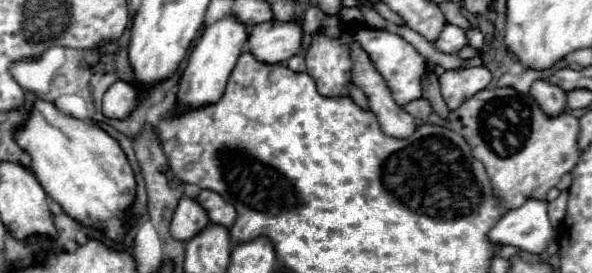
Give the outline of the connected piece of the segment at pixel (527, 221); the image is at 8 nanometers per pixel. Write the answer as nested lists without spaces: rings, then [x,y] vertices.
[[[528,200],[520,208],[506,212],[488,232],[490,242],[542,254],[556,236],[556,230],[548,220],[546,206],[546,202]]]

